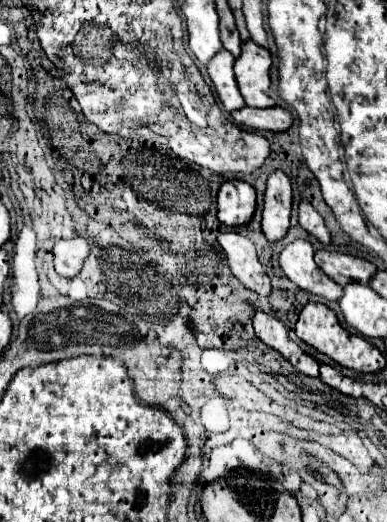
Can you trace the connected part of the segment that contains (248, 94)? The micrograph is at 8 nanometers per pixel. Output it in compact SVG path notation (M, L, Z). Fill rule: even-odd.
M253 41L241 45L241 55L235 61L235 79L249 107L275 107L269 97L271 89L271 53Z

